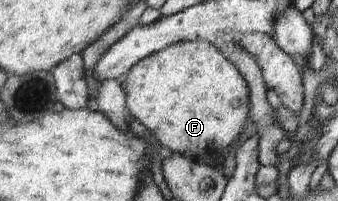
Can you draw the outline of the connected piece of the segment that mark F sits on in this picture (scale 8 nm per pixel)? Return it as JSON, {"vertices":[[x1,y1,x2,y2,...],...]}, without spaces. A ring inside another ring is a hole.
{"vertices":[[182,40,182,42,170,44,170,46,164,48,164,50,152,52,150,56,142,58,140,62,135,66,132,66,124,78,125,81,123,82,123,89,125,92,126,108,128,108,128,112,130,112,130,115,134,119,138,120,140,124,143,124,150,134,156,136,165,151,179,153,184,156,188,156,189,158,193,158,194,160,199,160,201,163,205,163,206,165,215,167,216,162,212,160,212,156,210,156,210,154,220,154,220,152,225,151,228,152,228,147,232,144,232,140,240,136,240,133,243,132,244,124,249,122,249,90,242,74,238,72,236,66,234,66,232,62,229,62,227,58,224,57,224,54,220,52,215,44,211,44,206,40,194,40,187,42]]}

